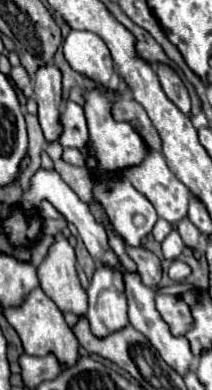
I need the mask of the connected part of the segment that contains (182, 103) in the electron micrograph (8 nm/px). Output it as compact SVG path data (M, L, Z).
M157 62L155 64L155 72L159 76L159 82L165 90L165 94L177 104L177 108L185 114L191 116L191 102L189 102L189 94L187 94L187 88L185 84L181 82L181 78L177 76L177 72L173 68L169 68L167 64L161 64Z

